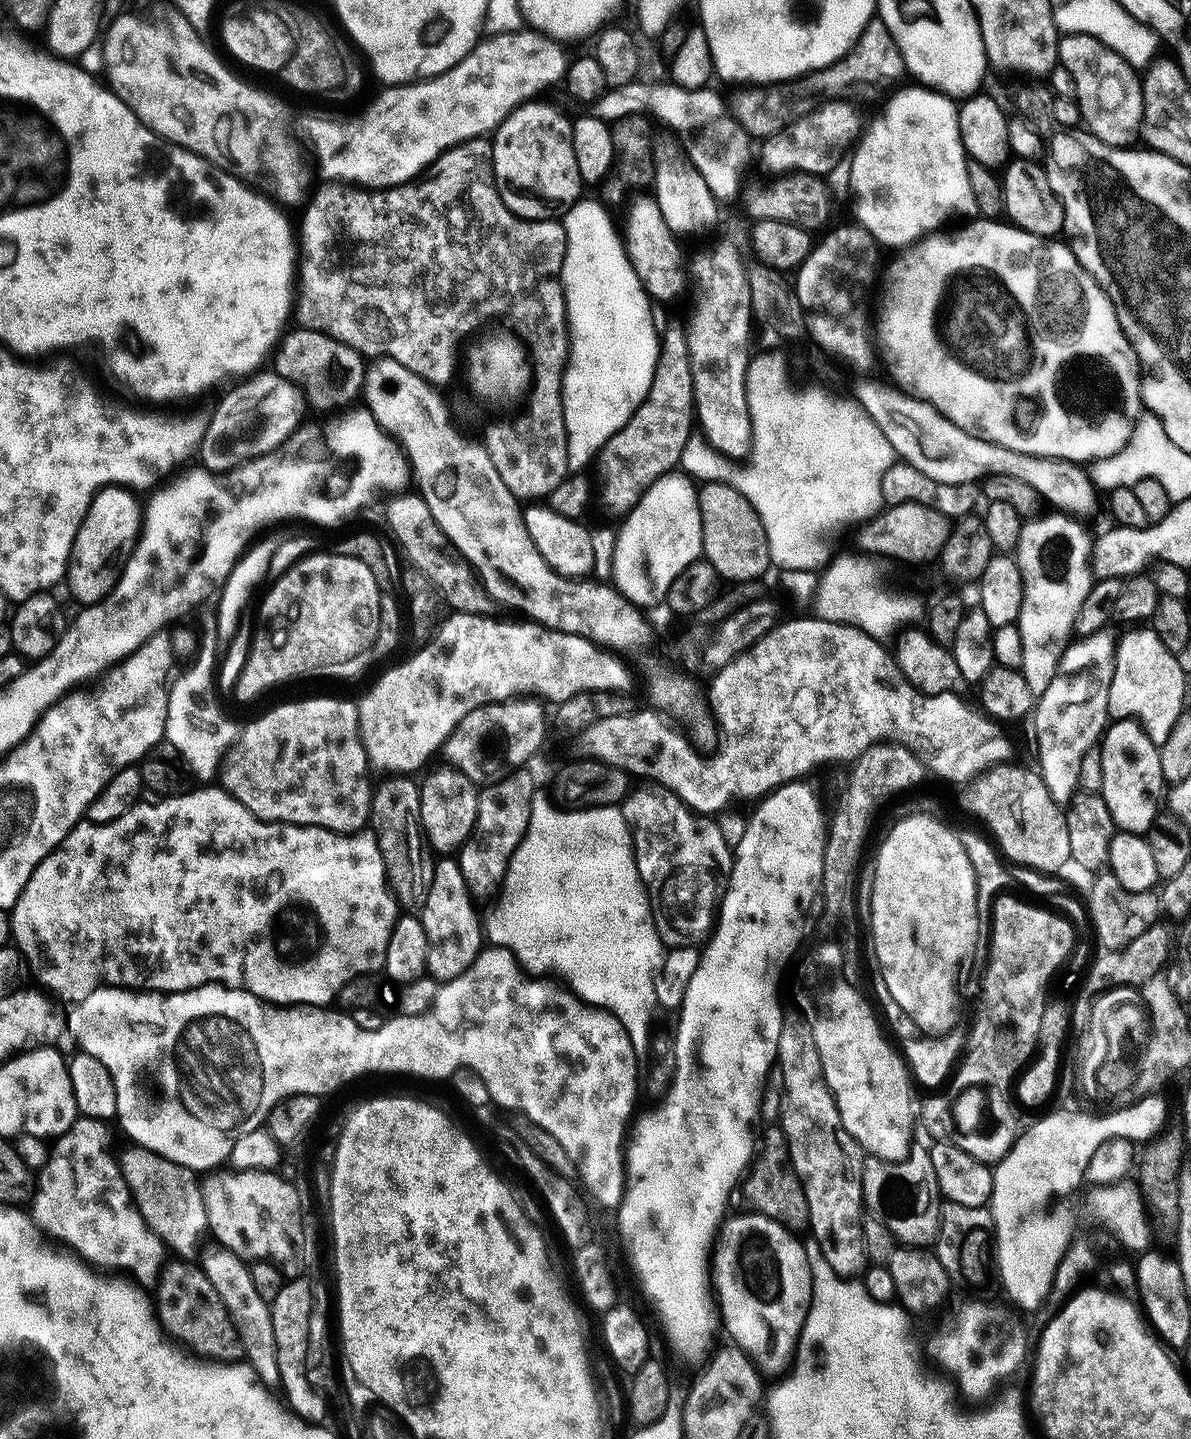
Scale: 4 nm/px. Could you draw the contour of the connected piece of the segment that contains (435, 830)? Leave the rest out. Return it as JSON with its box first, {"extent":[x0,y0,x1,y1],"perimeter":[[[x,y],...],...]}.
{"extent":[420,767,478,854],"perimeter":[[[443,767],[434,769],[420,784],[420,821],[429,849],[436,854],[452,854],[466,843],[476,829],[478,788],[469,776],[456,767]]]}

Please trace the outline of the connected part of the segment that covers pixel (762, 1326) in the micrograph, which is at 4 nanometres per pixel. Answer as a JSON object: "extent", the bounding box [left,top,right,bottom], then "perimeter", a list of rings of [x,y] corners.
{"extent":[710,1210,812,1373],"perimeter":[[[748,1210],[745,1213],[745,1216],[729,1215],[721,1224],[710,1253],[710,1283],[722,1328],[732,1339],[729,1341],[756,1360],[757,1367],[763,1373],[783,1373],[796,1355],[796,1344],[800,1341],[800,1332],[804,1329],[808,1308],[812,1305],[812,1275],[804,1240],[760,1212]]]}

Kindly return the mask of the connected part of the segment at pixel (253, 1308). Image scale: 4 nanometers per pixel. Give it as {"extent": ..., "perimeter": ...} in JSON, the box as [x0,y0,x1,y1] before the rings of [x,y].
{"extent":[202,1246,279,1385],"perimeter":[[[216,1246],[213,1249],[202,1263],[202,1271],[206,1278],[210,1278],[210,1286],[218,1290],[218,1298],[222,1298],[222,1306],[226,1306],[230,1314],[236,1336],[240,1339],[243,1359],[248,1359],[247,1367],[261,1385],[279,1385],[278,1354],[274,1346],[274,1326],[270,1322],[269,1301],[259,1297],[258,1290],[254,1290],[252,1269],[241,1257],[233,1254],[229,1248]]]}

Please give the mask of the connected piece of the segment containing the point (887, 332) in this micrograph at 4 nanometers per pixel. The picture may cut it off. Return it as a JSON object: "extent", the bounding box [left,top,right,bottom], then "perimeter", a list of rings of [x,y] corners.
{"extent":[878,218,1144,462],"perimeter":[[[976,218],[965,228],[960,228],[957,232],[948,232],[949,230],[940,230],[935,234],[924,237],[923,240],[917,240],[915,244],[903,249],[899,253],[900,256],[892,265],[887,265],[886,276],[888,272],[888,281],[884,284],[884,305],[880,308],[880,336],[878,332],[878,344],[884,347],[884,354],[888,362],[889,368],[892,370],[895,385],[907,392],[909,396],[915,396],[918,400],[925,400],[930,406],[934,406],[954,425],[961,427],[971,433],[978,434],[982,439],[988,440],[990,443],[997,444],[1000,447],[1012,448],[1014,451],[1021,452],[1024,455],[1055,457],[1057,460],[1069,460],[1075,462],[1098,461],[1106,458],[1108,455],[1113,455],[1116,451],[1122,450],[1126,446],[1128,439],[1131,438],[1133,425],[1142,415],[1144,408],[1144,399],[1140,393],[1140,381],[1142,379],[1142,369],[1140,360],[1136,357],[1136,351],[1132,343],[1126,338],[1126,334],[1122,330],[1122,326],[1118,322],[1118,314],[1114,310],[1114,306],[1110,302],[1110,298],[1098,286],[1098,282],[1092,275],[1082,267],[1078,262],[1078,258],[1072,252],[1071,247],[1067,243],[1061,242],[1059,239],[1049,238],[1046,236],[1035,236],[1026,230],[1017,228],[1011,223],[1003,222],[1004,224],[996,224],[992,218]]]}

